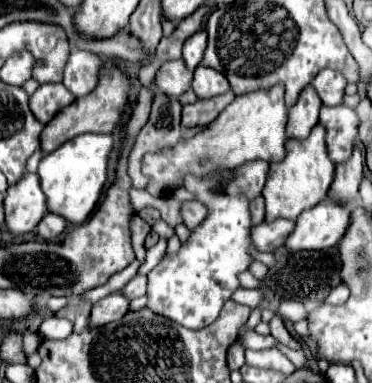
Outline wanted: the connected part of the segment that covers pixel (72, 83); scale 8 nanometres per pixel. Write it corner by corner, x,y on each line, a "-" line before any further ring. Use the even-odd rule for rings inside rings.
72,49
70,57
64,65
64,81
62,83
76,97
84,97
96,87
100,65
102,65
102,61
98,55
80,51
80,49

